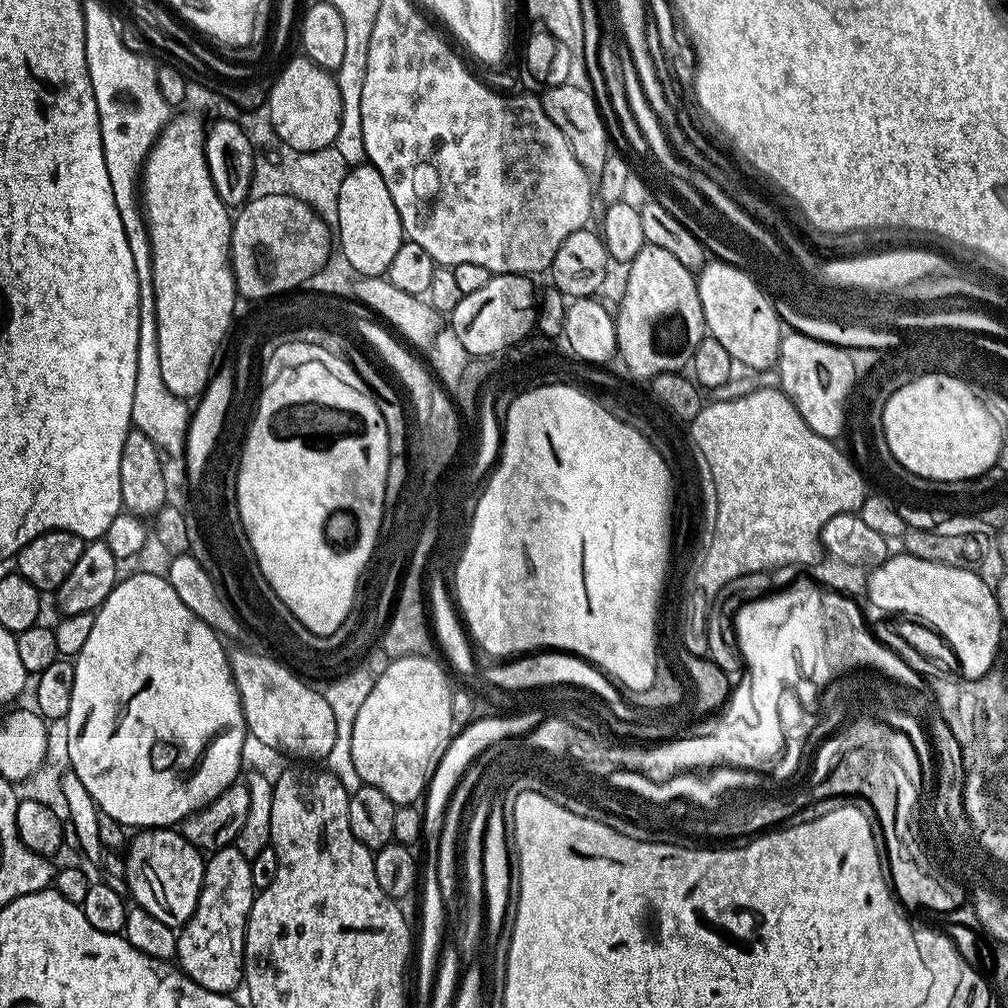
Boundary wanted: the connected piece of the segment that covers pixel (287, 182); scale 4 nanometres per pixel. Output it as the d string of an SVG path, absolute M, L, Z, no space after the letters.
M265 109L245 112L239 115L240 125L250 138L253 147L263 150L264 147L275 152L273 156L257 155L255 173L252 175L251 195L290 195L310 205L330 228L338 222L338 193L339 187L347 174L349 165L342 154L338 153L335 145L323 147L322 150L296 151L292 147L281 144Z

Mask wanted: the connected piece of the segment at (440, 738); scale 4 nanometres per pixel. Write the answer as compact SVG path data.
M431 655L402 656L393 659L386 672L373 679L370 694L354 718L350 754L354 754L354 770L358 770L361 785L377 787L396 806L412 806L427 793L428 784L446 754L454 735L448 705L448 688L444 688L444 676L440 676L438 662Z

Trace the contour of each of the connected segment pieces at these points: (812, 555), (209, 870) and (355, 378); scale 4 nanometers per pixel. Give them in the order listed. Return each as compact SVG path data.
M779 387L760 388L757 392L748 392L745 396L736 396L733 400L716 400L713 404L705 403L701 407L700 413L694 418L696 427L693 431L694 443L699 441L700 447L704 449L705 456L708 457L712 466L712 472L715 473L716 487L719 489L720 496L720 516L719 527L716 528L715 543L710 544L711 552L708 552L706 562L698 564L695 569L697 576L696 593L694 594L696 606L691 611L688 622L683 626L685 646L690 653L703 656L706 652L706 626L708 625L708 613L710 605L708 600L715 601L717 597L723 593L730 582L734 582L734 578L742 578L742 574L754 574L755 572L772 572L776 568L784 568L787 564L816 564L822 557L822 549L820 547L820 535L822 534L822 526L826 526L826 522L830 522L830 518L834 518L843 512L859 513L866 497L866 479L860 468L853 463L853 457L847 451L839 452L833 441L826 439L822 434L814 434L814 430L810 430L810 426L806 426L806 422L802 418L802 414L798 414L798 410L794 406L794 402L790 402L790 398Z
M235 846L215 849L207 857L204 866L204 885L198 896L198 906L176 937L175 963L198 986L206 986L211 992L235 993L244 978L244 931L250 914L250 906L256 897L254 878L250 878L252 861L247 860Z
M286 342L285 345L269 351L267 356L268 365L264 368L264 389L260 392L260 401L256 404L256 417L253 418L252 425L248 428L248 437L244 440L244 453L241 454L240 460L238 459L236 470L236 494L237 506L240 511L240 526L245 530L247 544L252 548L257 564L261 568L262 574L265 575L266 582L273 588L274 593L278 594L278 598L286 604L291 614L294 614L294 617L298 618L303 626L312 631L314 635L333 635L338 626L341 626L342 622L345 621L346 616L350 614L352 605L356 601L356 589L361 578L359 575L360 565L364 564L365 556L368 556L369 548L372 548L373 536L376 534L376 520L380 520L380 496L384 496L384 464L388 464L388 440L384 440L384 424L380 424L380 412L376 412L371 391L366 387L365 380L356 373L355 367L345 357L343 360L343 355L340 352L331 353L323 343L307 345L306 342Z

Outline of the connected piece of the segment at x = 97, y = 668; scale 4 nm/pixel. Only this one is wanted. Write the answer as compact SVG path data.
M133 571L133 576L121 579L110 590L106 602L94 613L94 626L90 629L90 638L82 645L82 650L74 657L74 694L70 694L70 710L66 717L68 724L68 760L70 771L81 779L82 786L86 786L90 798L110 818L114 818L132 830L146 828L170 828L179 825L186 817L193 816L199 808L206 807L222 790L237 783L240 763L244 760L244 739L249 739L246 718L243 716L243 706L231 674L228 661L229 649L224 648L225 641L217 636L194 610L189 610L178 598L174 586L164 576Z

